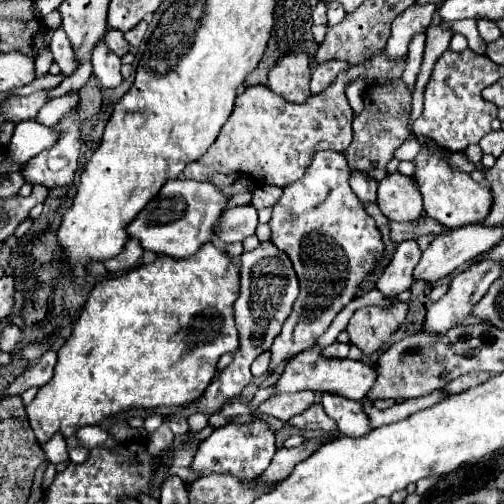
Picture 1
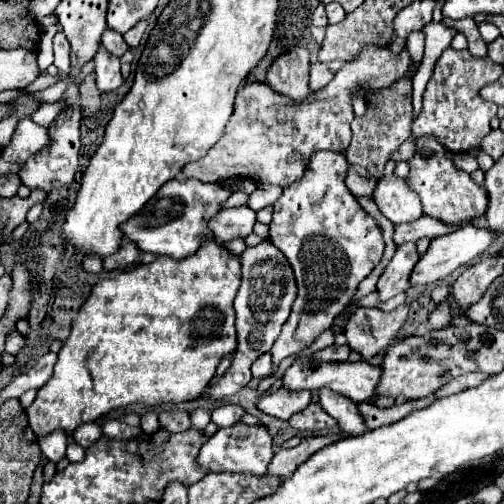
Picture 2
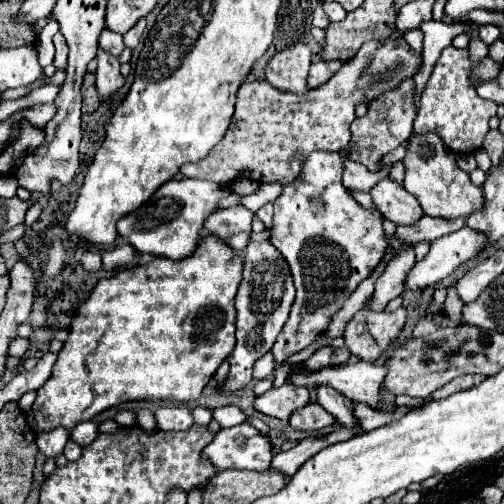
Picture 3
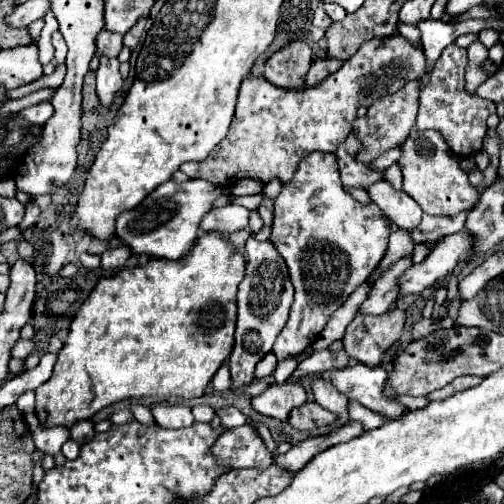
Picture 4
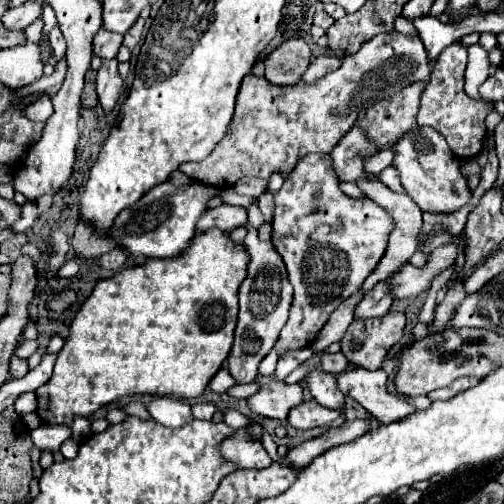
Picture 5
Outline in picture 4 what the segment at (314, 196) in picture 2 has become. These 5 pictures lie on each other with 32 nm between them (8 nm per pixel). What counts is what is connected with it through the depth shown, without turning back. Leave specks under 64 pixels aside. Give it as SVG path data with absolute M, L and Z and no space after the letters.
M312 152L274 200L270 242L286 260L296 290L290 320L272 350L284 360L314 344L330 316L378 268L388 248L388 218L374 204L364 206L342 188L334 154Z

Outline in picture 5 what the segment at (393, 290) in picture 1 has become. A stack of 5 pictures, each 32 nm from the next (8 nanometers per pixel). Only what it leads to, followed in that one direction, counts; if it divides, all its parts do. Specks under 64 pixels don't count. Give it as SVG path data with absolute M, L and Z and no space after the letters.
M382 280L380 284L376 284L376 288L372 288L364 300L356 306L354 316L356 318L372 318L372 316L384 316L390 306L392 306L392 286L388 280Z

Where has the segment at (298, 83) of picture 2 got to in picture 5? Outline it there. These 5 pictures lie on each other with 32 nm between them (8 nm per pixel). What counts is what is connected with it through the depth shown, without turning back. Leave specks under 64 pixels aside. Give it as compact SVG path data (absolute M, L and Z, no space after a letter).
M288 40L264 60L264 66L266 66L264 76L272 84L292 86L302 78L310 60L312 60L312 54L304 40Z

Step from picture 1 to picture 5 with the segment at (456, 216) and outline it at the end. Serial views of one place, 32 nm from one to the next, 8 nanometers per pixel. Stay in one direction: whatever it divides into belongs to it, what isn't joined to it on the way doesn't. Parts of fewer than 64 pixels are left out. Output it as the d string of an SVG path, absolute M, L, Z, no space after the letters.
M414 128L394 144L396 158L394 166L400 172L402 186L412 200L430 214L452 214L466 206L472 200L472 188L468 186L466 176L460 170L460 160L450 152L444 136L432 128Z

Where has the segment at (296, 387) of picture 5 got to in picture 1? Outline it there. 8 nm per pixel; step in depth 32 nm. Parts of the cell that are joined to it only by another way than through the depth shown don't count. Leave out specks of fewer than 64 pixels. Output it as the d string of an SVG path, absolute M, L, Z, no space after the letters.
M296 392L288 396L272 396L266 402L260 404L260 412L274 416L278 420L290 420L292 416L304 412L308 406L314 404L314 394L312 392Z

